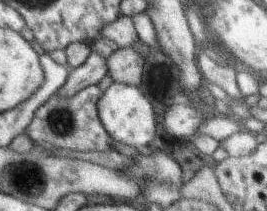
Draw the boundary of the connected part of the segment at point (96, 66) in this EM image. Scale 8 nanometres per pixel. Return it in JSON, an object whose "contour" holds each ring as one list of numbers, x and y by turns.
{"contour":[[92,52,82,66,70,68,67,82,53,96,69,98,87,86,99,84,107,74,109,72,105,58,97,52]]}

